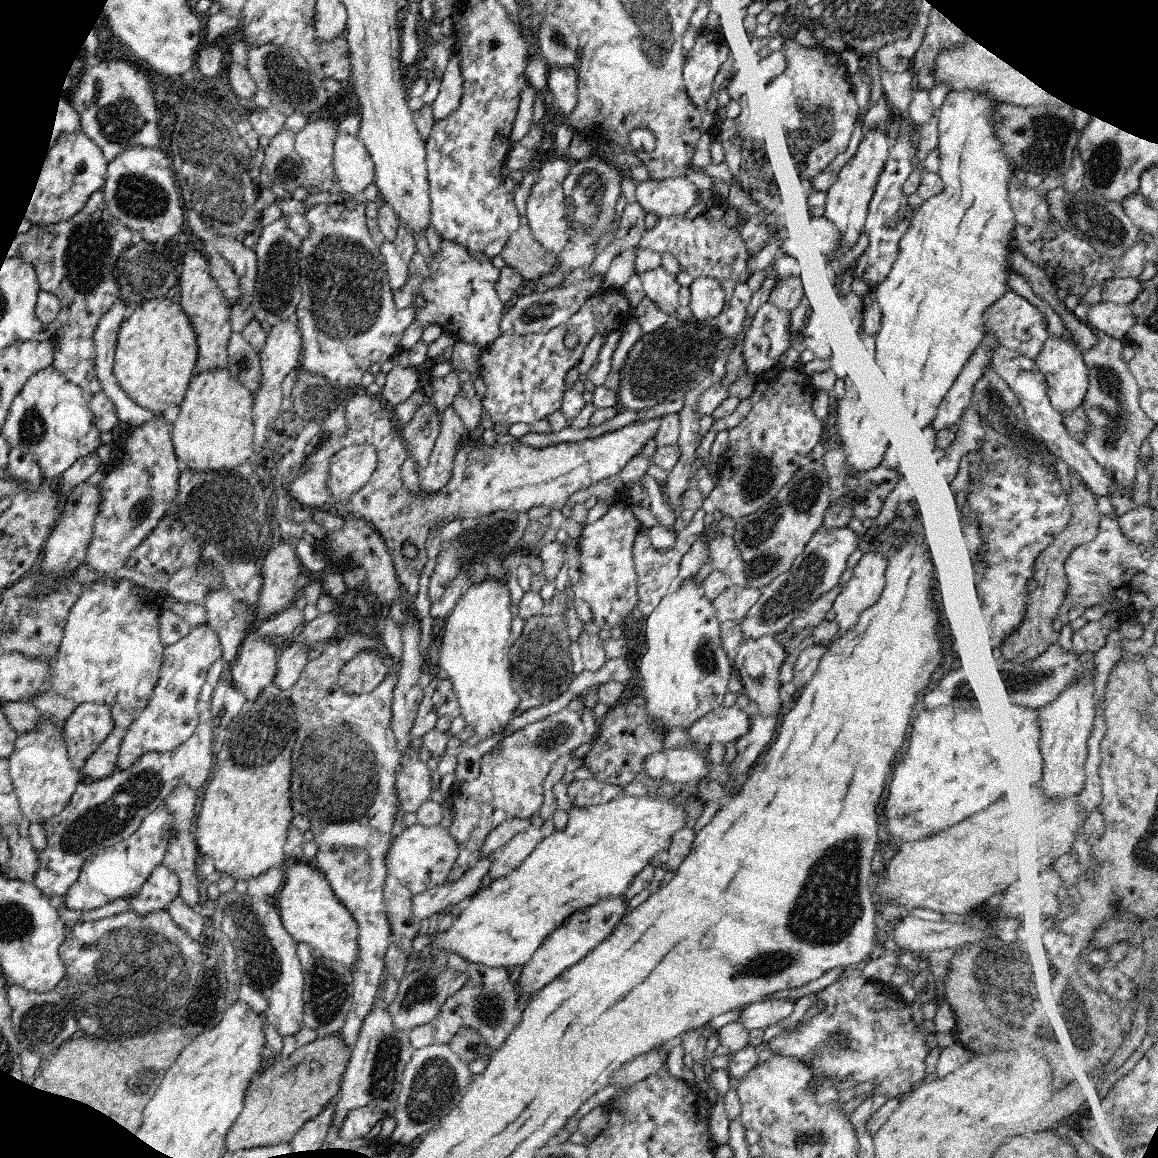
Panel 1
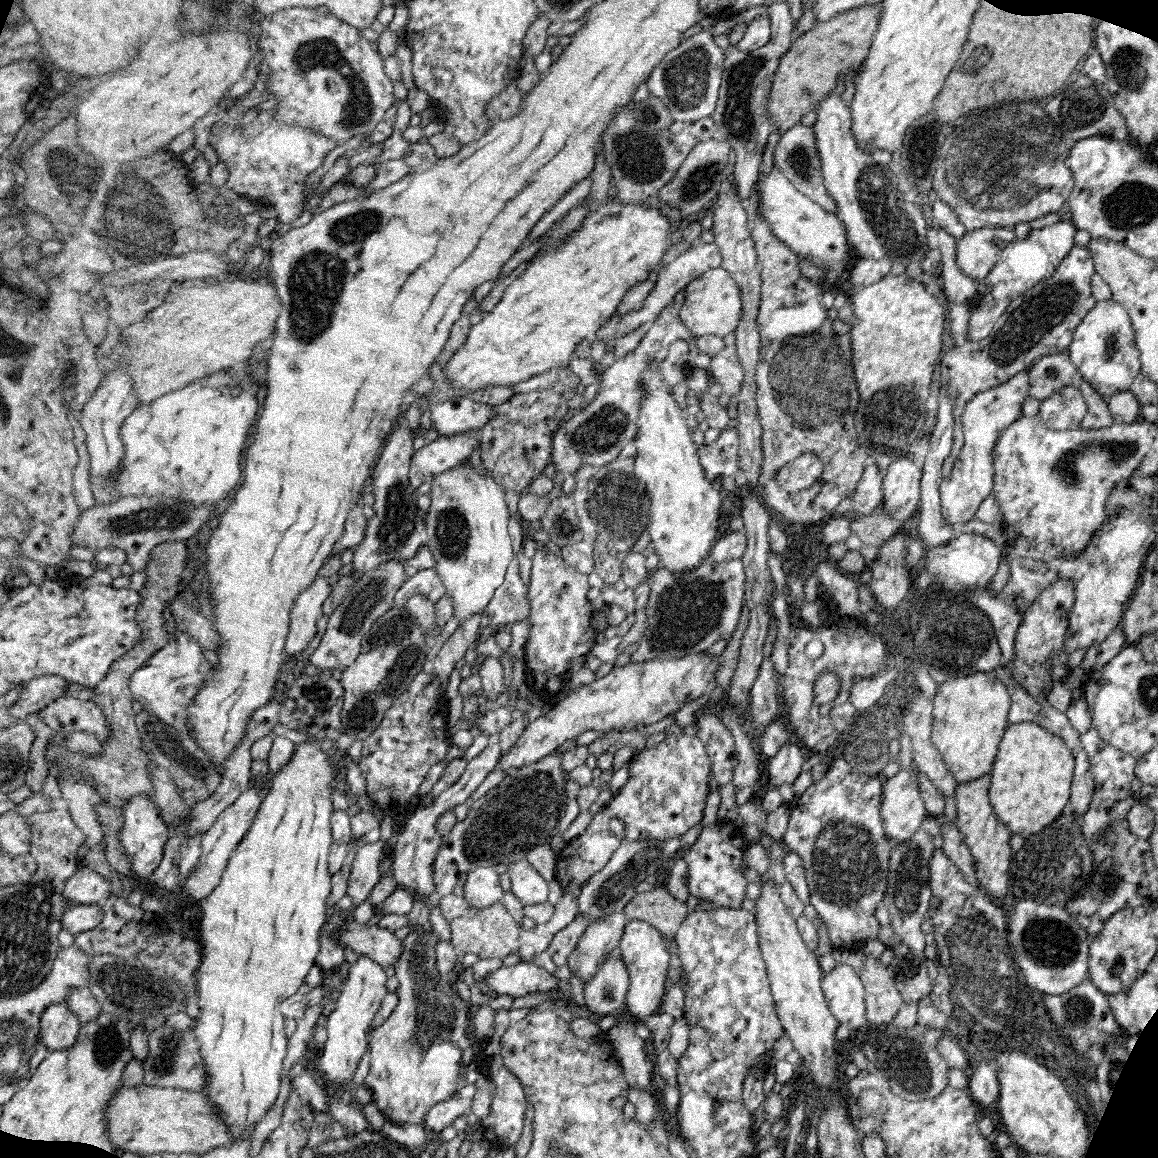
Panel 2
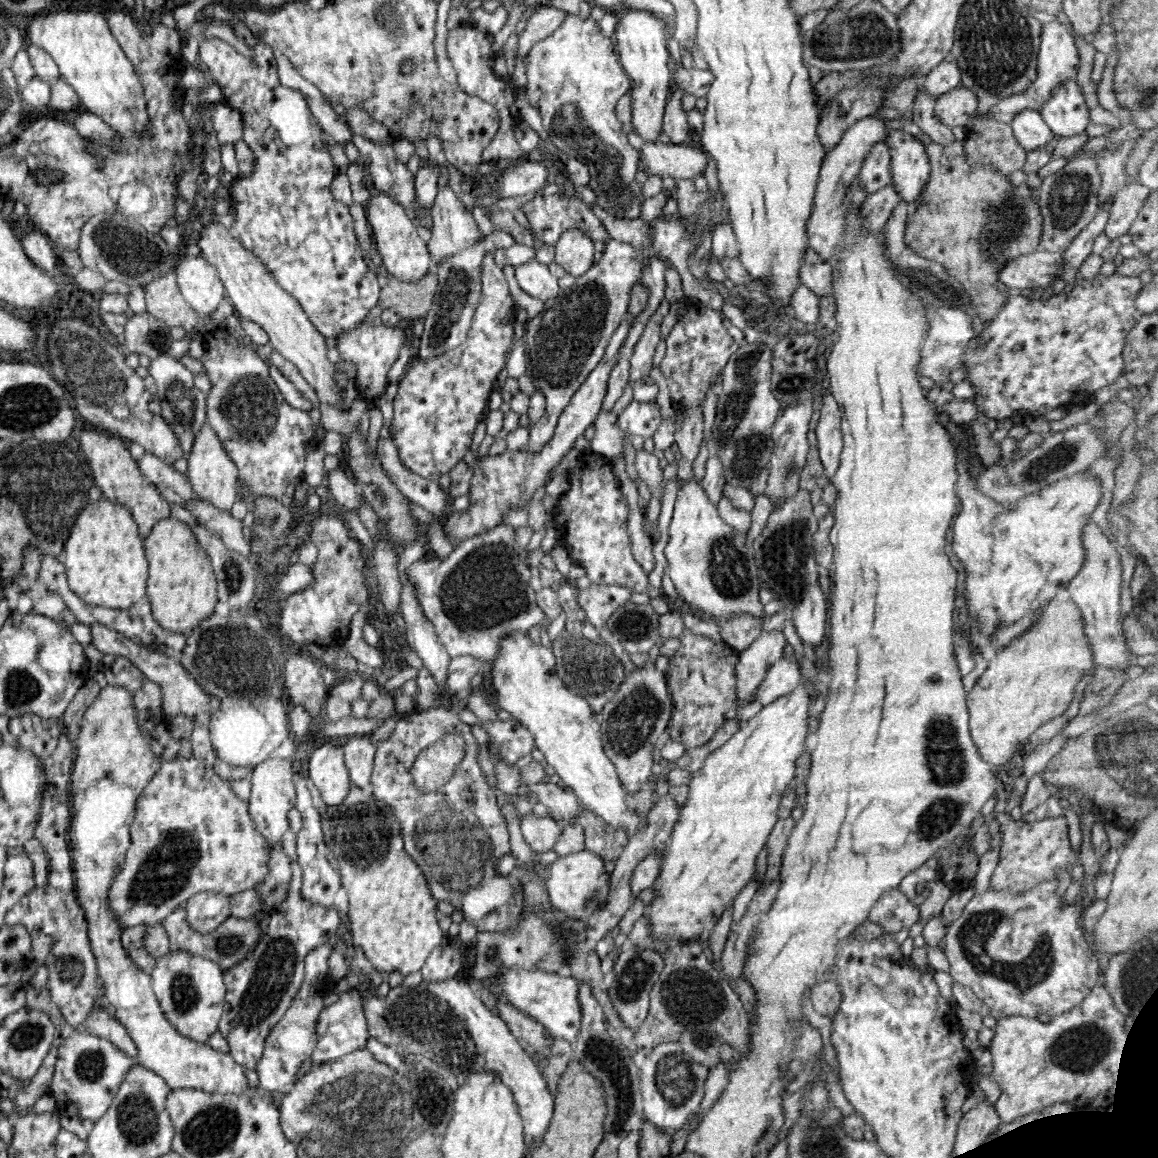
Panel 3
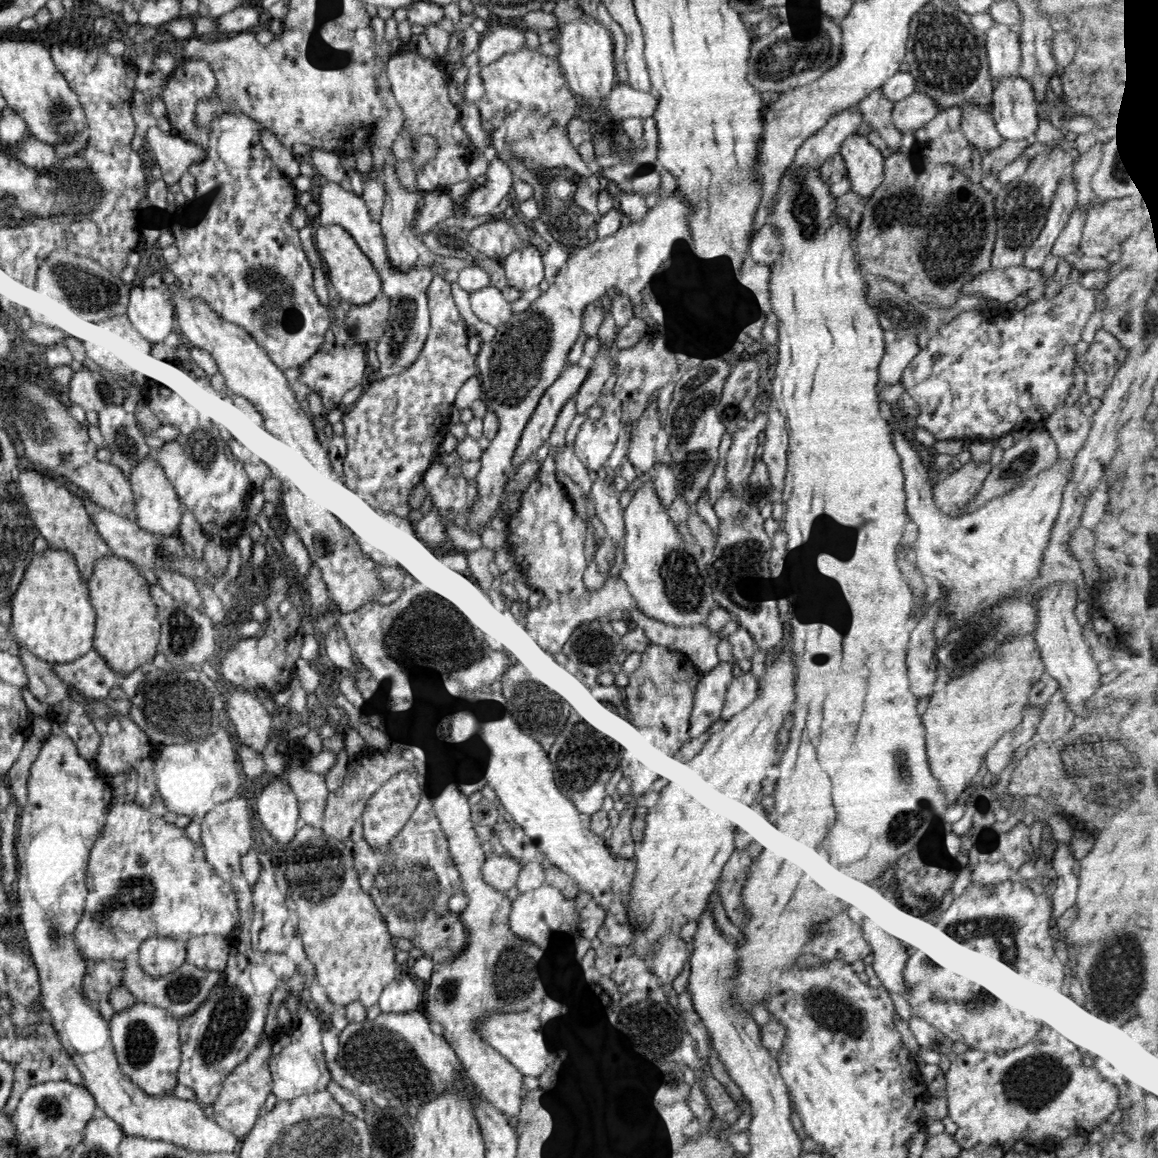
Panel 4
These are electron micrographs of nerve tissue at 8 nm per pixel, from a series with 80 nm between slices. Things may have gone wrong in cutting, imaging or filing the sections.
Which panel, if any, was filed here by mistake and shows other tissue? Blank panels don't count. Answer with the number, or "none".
none

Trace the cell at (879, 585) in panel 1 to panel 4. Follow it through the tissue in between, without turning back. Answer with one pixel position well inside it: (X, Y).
(775, 451)

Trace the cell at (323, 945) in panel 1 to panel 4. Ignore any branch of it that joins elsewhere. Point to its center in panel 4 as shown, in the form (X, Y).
(517, 1036)

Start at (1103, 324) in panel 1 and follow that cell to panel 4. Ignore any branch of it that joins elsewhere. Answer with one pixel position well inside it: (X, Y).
(911, 113)

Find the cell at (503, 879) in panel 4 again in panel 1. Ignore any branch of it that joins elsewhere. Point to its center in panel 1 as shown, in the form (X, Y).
(414, 788)

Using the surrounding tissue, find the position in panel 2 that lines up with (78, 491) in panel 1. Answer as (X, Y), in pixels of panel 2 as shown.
(1100, 636)

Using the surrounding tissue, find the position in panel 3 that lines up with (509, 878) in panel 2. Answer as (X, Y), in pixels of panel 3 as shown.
(555, 276)

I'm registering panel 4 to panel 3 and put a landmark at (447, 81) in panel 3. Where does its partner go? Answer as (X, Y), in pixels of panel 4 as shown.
(394, 109)

